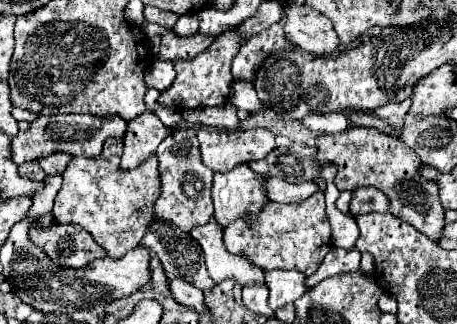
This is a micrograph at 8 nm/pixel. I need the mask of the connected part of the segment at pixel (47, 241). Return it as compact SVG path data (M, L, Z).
M53 222L49 228L31 226L29 240L63 268L85 268L89 262L107 256L107 252L95 244L93 236L79 224Z

